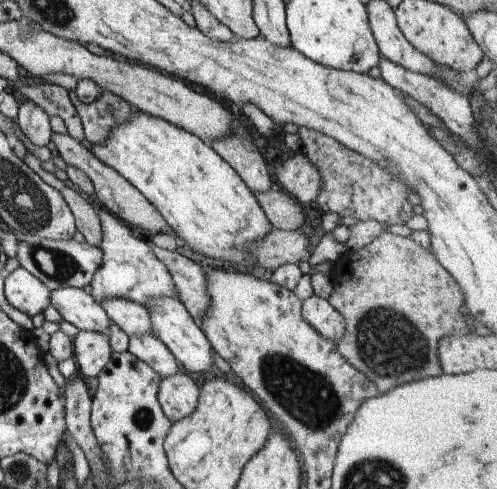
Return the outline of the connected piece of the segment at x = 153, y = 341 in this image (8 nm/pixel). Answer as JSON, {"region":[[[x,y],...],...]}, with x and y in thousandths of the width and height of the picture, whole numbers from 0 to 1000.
{"region":[[[310,681],[262,687],[260,718],[294,746],[304,748],[324,773],[338,773],[364,757],[344,716],[338,716],[338,710]]]}

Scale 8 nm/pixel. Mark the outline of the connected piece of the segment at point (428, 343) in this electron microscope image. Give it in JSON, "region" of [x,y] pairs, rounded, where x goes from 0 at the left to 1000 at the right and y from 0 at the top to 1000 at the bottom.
{"region":[[[765,479],[724,511],[698,509],[662,558],[670,593],[660,605],[668,626],[692,646],[696,679],[678,716],[708,748],[734,765],[765,804],[801,787],[889,765],[883,699],[891,685],[934,685],[946,671],[926,640],[934,601],[909,562],[881,536],[867,511],[853,511],[825,485]]]}

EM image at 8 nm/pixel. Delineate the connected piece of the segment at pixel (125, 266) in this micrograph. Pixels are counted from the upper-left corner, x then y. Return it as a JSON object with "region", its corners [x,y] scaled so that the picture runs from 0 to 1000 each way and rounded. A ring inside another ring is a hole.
{"region":[[[199,417],[189,423],[205,458],[205,487],[197,503],[205,511],[205,540],[181,577],[189,613],[205,622],[213,609],[249,609],[294,624],[306,609],[356,609],[358,597],[338,548],[318,532],[318,524],[310,524],[294,489],[209,423]]]}

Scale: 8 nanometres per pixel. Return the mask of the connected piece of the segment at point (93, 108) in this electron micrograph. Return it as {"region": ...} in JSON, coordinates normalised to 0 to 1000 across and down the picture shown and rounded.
{"region":[[[201,182],[201,196],[187,211],[165,211],[149,186],[139,190],[141,207],[165,243],[173,286],[183,294],[205,294],[225,258],[254,249],[270,235],[266,217],[247,200]]]}

